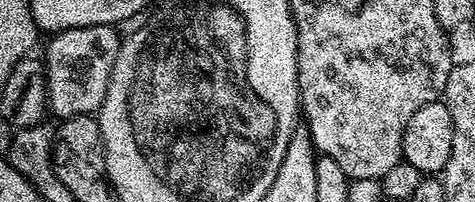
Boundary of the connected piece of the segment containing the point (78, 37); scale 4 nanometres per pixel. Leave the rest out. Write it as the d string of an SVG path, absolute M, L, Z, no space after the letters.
M94 24L93 26L83 26L82 28L70 28L69 30L60 30L57 34L51 35L47 39L48 47L42 53L42 61L44 63L44 75L48 81L48 109L54 115L57 114L57 119L63 120L66 118L73 118L74 116L82 116L83 114L95 115L99 111L100 106L106 100L106 92L110 84L110 76L114 68L114 60L118 60L118 52L120 51L120 44L122 37L116 26L107 26L106 24Z

